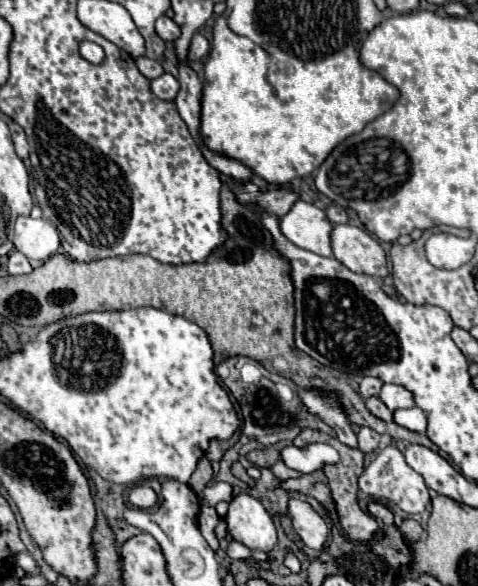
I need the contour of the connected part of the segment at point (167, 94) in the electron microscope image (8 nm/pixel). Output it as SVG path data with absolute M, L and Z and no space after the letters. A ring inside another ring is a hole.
M166 72L166 74L150 80L150 90L162 100L174 100L178 90L180 90L180 84L178 84L178 80L172 74Z

